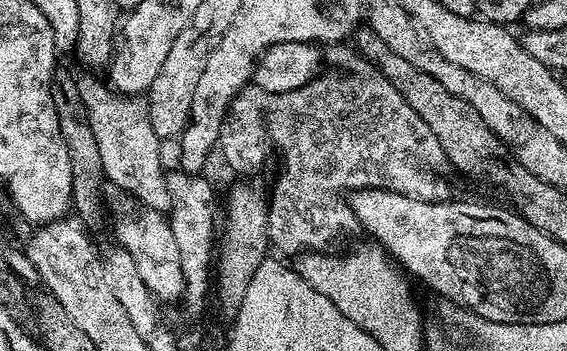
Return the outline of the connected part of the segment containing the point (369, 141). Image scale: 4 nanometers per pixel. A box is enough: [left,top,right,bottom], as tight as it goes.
[219,44,449,252]

